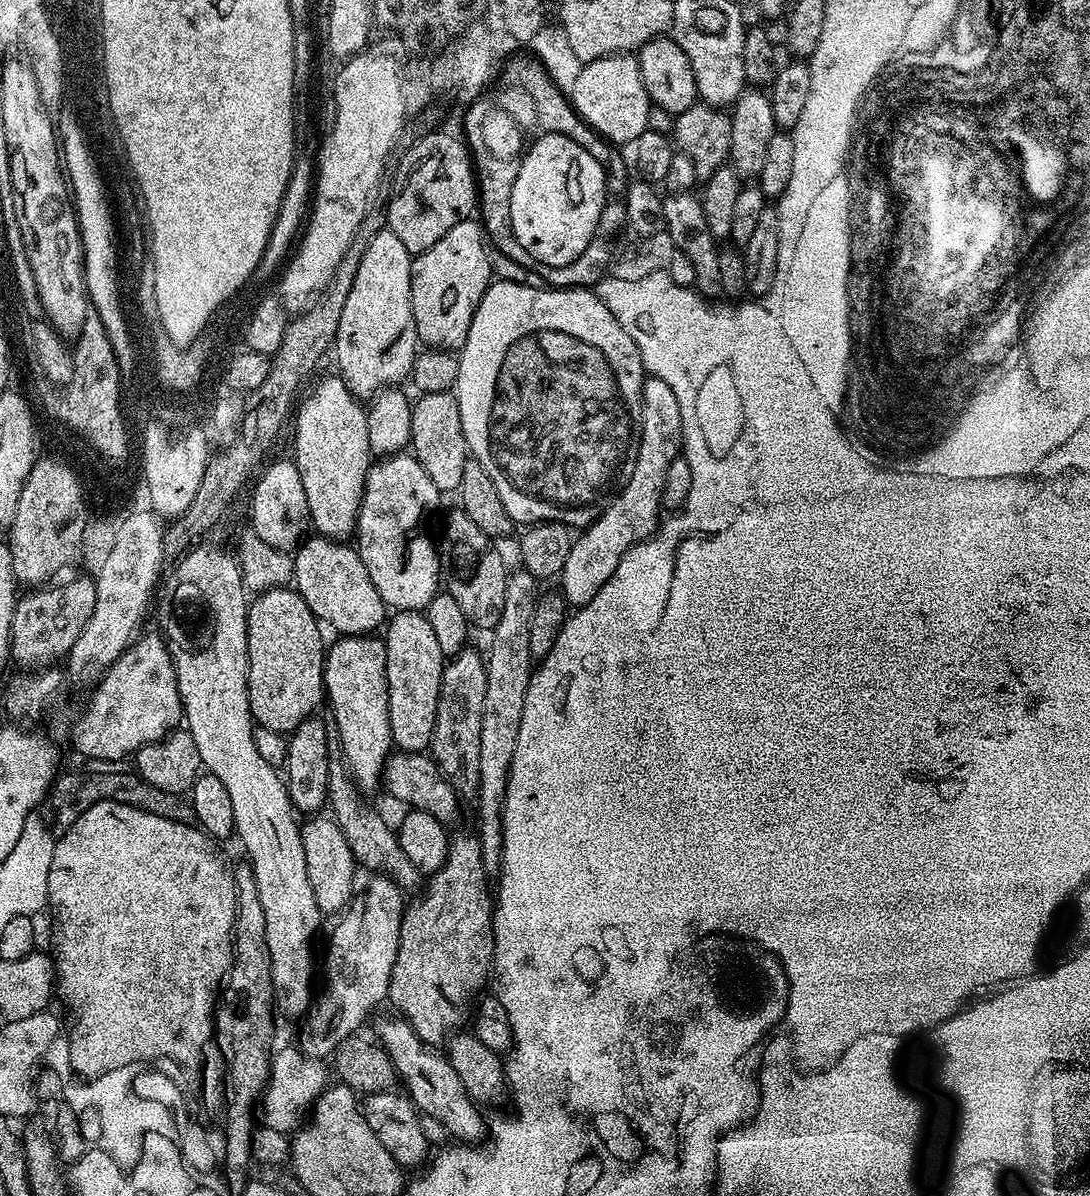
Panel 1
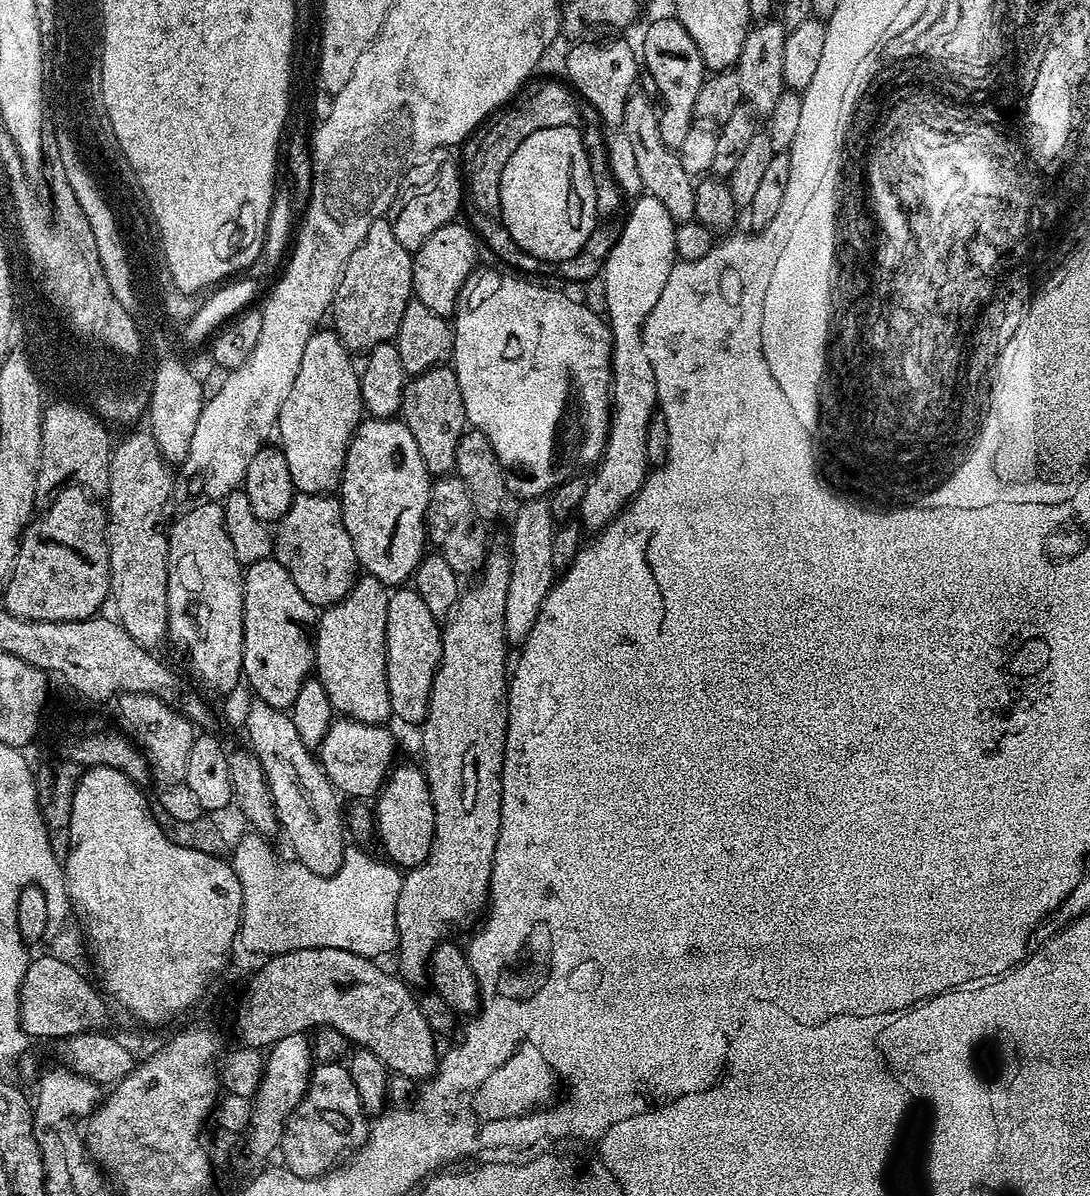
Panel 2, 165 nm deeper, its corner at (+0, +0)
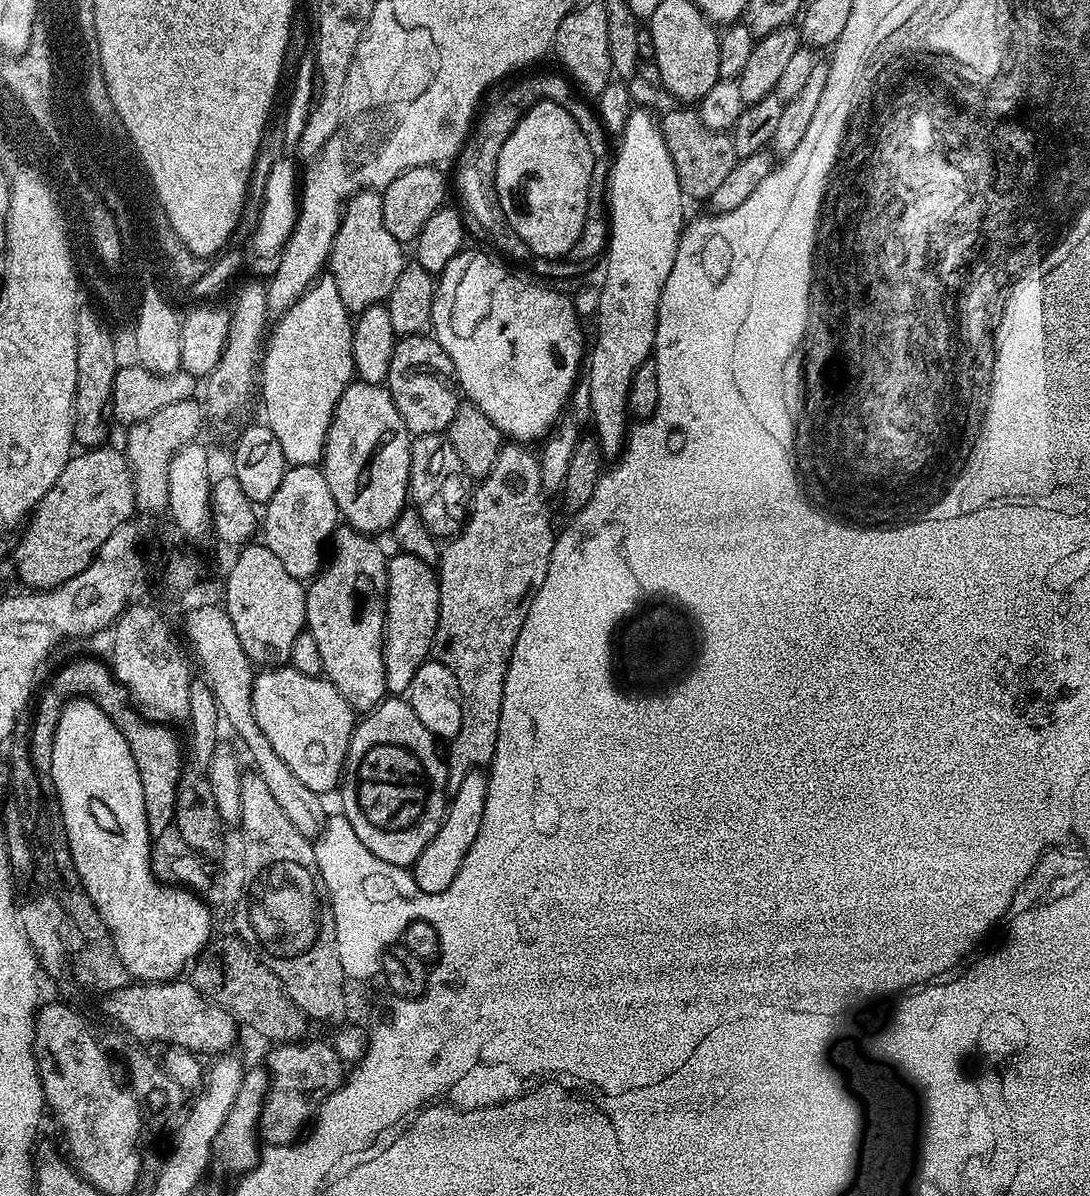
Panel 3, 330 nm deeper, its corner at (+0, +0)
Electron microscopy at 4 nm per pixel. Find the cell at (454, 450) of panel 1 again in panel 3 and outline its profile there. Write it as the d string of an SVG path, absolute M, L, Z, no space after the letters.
M435 335L401 336L394 346L394 358L390 358L390 374L386 381L406 430L413 436L447 433L450 422L454 422L454 410L462 403L460 385L456 382L456 371Z

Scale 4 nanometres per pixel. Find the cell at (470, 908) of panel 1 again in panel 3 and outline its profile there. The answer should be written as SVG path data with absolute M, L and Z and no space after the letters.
M508 442L501 447L490 474L475 485L464 527L440 549L440 605L434 658L454 670L454 678L458 678L458 686L462 690L462 718L457 727L460 729L457 730L452 745L446 748L448 787L452 790L459 786L464 775L492 763L492 755L498 742L502 690L514 642L518 642L518 634L522 630L522 622L526 622L530 602L534 594L538 594L542 582L546 582L550 566L554 543L552 516L548 513L548 500L540 477L540 461L537 453L532 453L528 448L531 447L520 442Z

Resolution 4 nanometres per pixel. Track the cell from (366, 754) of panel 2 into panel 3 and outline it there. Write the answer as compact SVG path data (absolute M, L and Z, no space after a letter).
M291 666L264 668L255 673L252 682L252 705L259 729L262 734L266 734L278 758L282 758L282 762L290 766L294 775L317 794L335 793L342 783L350 738L358 723L357 713L350 706L350 702L346 702L346 698L338 694L336 687L326 678L307 676Z

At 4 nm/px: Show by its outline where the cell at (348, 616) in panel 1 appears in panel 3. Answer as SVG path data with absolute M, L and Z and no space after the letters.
M291 465L285 471L274 498L262 508L262 543L281 560L283 568L301 582L311 581L326 560L326 549L342 517L330 494L323 467Z

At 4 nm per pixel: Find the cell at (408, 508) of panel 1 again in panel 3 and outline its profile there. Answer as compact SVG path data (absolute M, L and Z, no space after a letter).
M356 378L351 384L346 386L346 390L342 394L342 398L338 398L336 409L332 415L330 422L330 430L326 434L326 442L324 443L324 458L322 467L326 482L330 485L330 494L334 494L334 502L338 506L343 523L350 528L357 528L359 532L369 534L377 534L376 532L387 533L392 525L396 523L400 516L400 511L409 503L410 493L408 491L408 479L410 478L410 454L412 453L413 437L406 430L406 422L402 422L402 414L398 414L398 406L394 406L392 396L388 393L384 384L371 384L365 380Z

